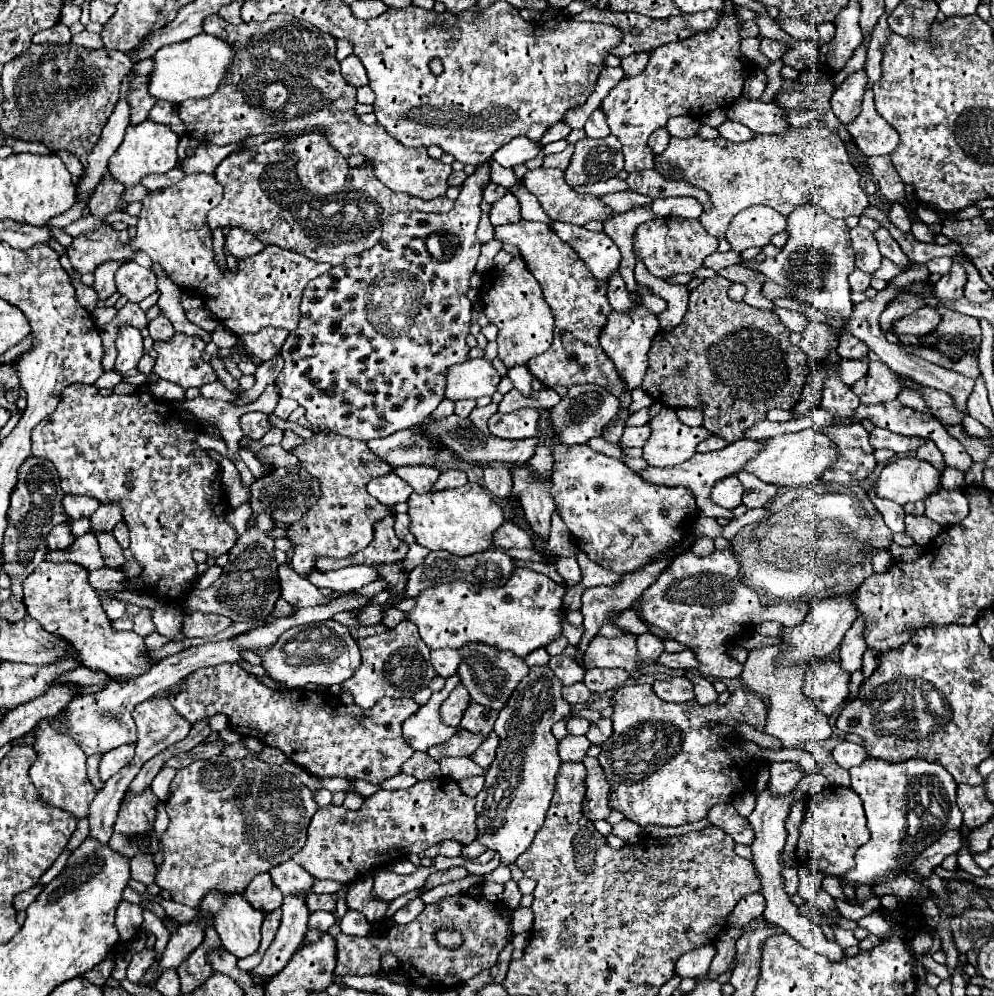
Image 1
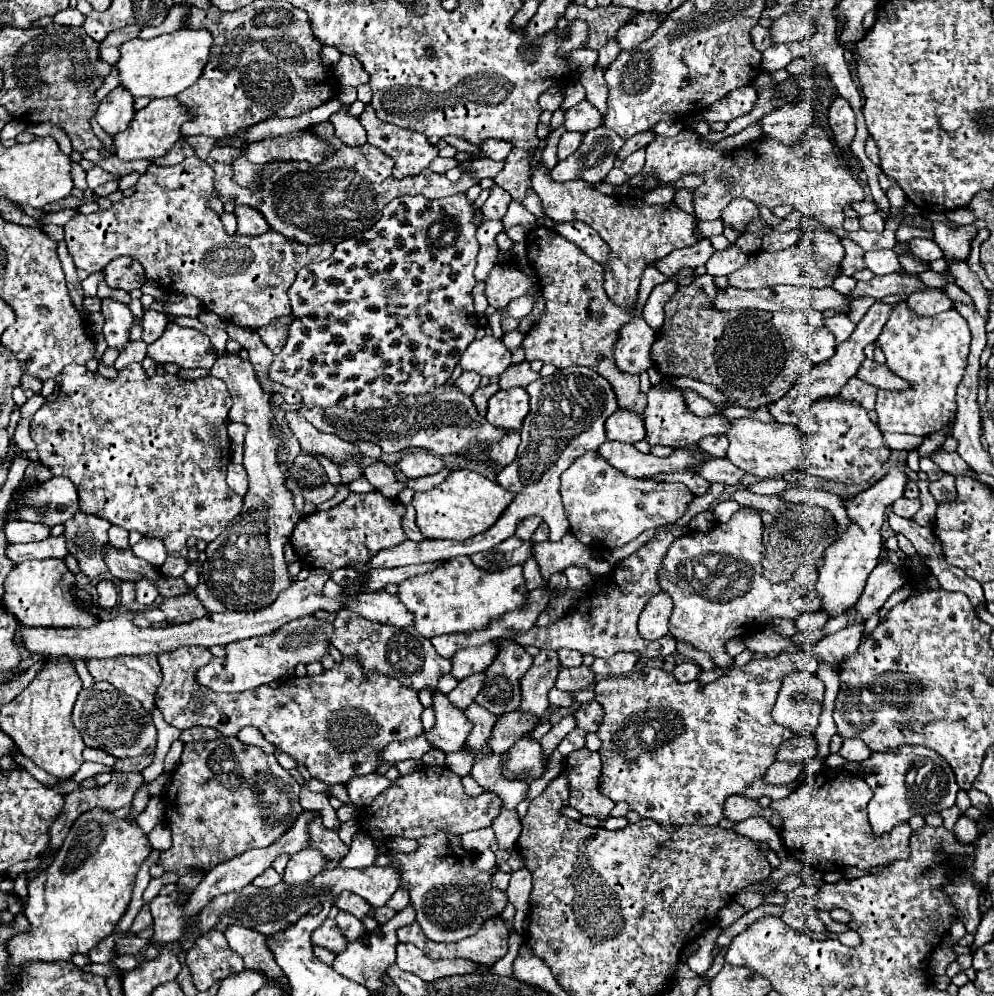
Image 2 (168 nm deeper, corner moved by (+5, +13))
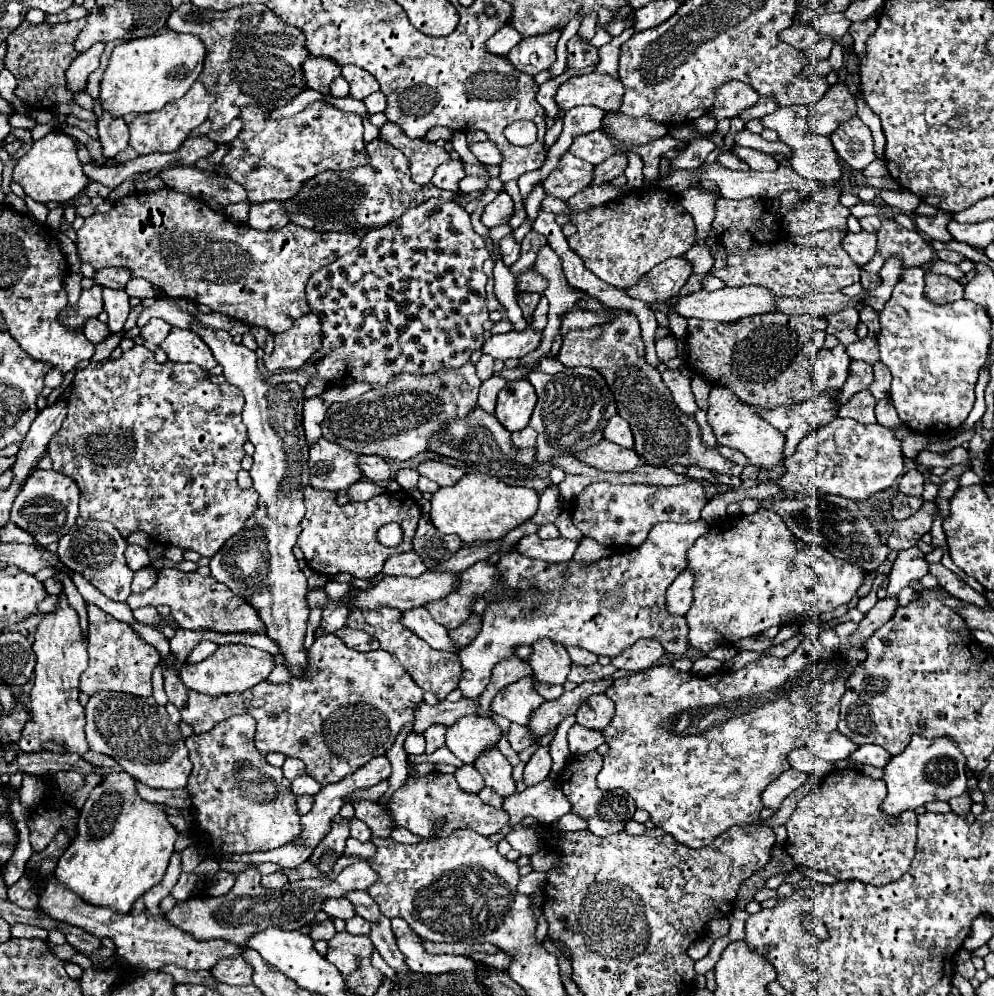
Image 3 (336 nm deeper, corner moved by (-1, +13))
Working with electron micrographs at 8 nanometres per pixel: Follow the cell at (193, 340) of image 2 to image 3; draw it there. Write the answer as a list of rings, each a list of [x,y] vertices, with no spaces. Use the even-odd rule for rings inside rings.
[[[173,328],[167,340],[163,340],[161,348],[167,352],[171,362],[193,362],[203,370],[211,370],[217,366],[207,344],[203,344],[199,336],[195,336],[195,332],[191,330]]]

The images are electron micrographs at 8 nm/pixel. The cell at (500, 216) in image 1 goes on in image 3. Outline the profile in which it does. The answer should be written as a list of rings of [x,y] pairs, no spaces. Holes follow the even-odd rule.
[[[501,192],[491,204],[485,206],[481,214],[481,224],[487,228],[495,228],[499,224],[507,224],[513,216],[513,200],[507,192]]]

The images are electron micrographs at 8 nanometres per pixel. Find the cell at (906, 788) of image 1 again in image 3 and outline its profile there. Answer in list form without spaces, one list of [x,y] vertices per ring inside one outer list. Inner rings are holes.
[[[913,736],[911,744],[903,754],[893,756],[891,764],[885,768],[885,784],[889,788],[887,798],[883,802],[883,812],[889,816],[899,816],[905,810],[915,810],[933,800],[949,800],[965,792],[967,776],[965,776],[965,756],[957,748],[957,742],[951,738],[923,738]]]

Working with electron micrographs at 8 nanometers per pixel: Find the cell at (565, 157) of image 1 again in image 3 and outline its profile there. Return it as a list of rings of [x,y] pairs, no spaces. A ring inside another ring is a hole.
[[[595,130],[589,134],[577,136],[569,152],[575,154],[577,158],[597,166],[597,164],[605,162],[607,158],[611,158],[617,152],[617,148],[611,144],[611,140],[607,136],[603,136],[603,132]]]

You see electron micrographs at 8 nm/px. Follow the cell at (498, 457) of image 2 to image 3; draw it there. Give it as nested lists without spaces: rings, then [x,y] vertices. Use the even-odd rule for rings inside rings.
[[[531,426],[513,432],[511,438],[513,438],[513,444],[515,444],[517,448],[533,448],[533,446],[537,444],[537,432],[535,432]]]

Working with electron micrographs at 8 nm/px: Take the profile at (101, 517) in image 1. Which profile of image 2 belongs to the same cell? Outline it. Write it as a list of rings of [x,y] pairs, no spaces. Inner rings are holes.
[[[81,510],[65,522],[67,548],[79,560],[79,568],[89,580],[99,580],[109,570],[101,556],[109,526],[109,520],[95,514],[85,514]]]

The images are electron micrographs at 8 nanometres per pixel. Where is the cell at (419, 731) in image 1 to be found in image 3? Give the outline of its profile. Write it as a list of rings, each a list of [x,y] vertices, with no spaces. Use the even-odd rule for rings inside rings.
[[[463,716],[447,730],[445,746],[465,764],[473,764],[485,750],[499,744],[503,730],[489,718]]]

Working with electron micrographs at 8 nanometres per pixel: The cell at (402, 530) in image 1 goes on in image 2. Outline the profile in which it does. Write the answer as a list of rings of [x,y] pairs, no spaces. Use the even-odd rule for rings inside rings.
[[[407,504],[407,506],[405,506],[403,530],[405,530],[405,534],[407,534],[407,538],[409,538],[409,540],[421,540],[421,538],[423,538],[423,536],[421,536],[421,532],[419,532],[419,528],[417,528],[417,524],[415,524],[415,510],[413,510],[413,506],[411,506],[411,504]]]

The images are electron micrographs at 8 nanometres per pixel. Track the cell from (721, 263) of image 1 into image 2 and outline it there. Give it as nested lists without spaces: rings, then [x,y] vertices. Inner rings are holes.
[[[703,238],[703,240],[699,240],[695,246],[681,248],[681,250],[677,250],[677,252],[665,256],[665,260],[657,260],[655,266],[657,266],[665,276],[671,276],[671,274],[679,272],[679,270],[685,268],[685,266],[691,266],[691,268],[703,266],[713,254],[715,254],[713,244],[711,244],[707,238]]]

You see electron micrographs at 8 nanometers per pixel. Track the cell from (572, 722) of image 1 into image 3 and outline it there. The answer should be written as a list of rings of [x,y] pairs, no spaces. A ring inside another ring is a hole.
[[[537,748],[537,752],[531,756],[531,760],[527,762],[525,766],[525,774],[523,774],[523,780],[527,786],[535,786],[539,784],[541,780],[547,778],[551,770],[551,754],[549,754],[549,748]]]

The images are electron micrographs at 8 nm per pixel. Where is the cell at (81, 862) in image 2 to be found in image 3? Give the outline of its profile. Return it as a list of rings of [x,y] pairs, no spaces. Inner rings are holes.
[[[113,772],[105,776],[103,782],[91,790],[79,814],[81,816],[77,826],[77,838],[59,858],[55,868],[55,878],[63,882],[67,888],[75,890],[75,894],[79,894],[89,904],[115,908],[117,912],[129,912],[137,898],[141,898],[149,888],[161,882],[169,858],[175,850],[173,846],[179,832],[169,822],[163,804],[151,804],[139,796],[135,788],[135,778],[127,772]]]

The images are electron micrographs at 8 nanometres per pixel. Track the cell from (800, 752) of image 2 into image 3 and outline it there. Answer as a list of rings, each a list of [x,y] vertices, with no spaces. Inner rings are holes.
[[[833,730],[833,732],[817,732],[809,738],[809,746],[813,748],[813,752],[827,760],[827,762],[837,762],[837,760],[845,760],[849,758],[859,744],[855,744],[853,740],[849,740],[847,736],[843,736],[841,732]]]

